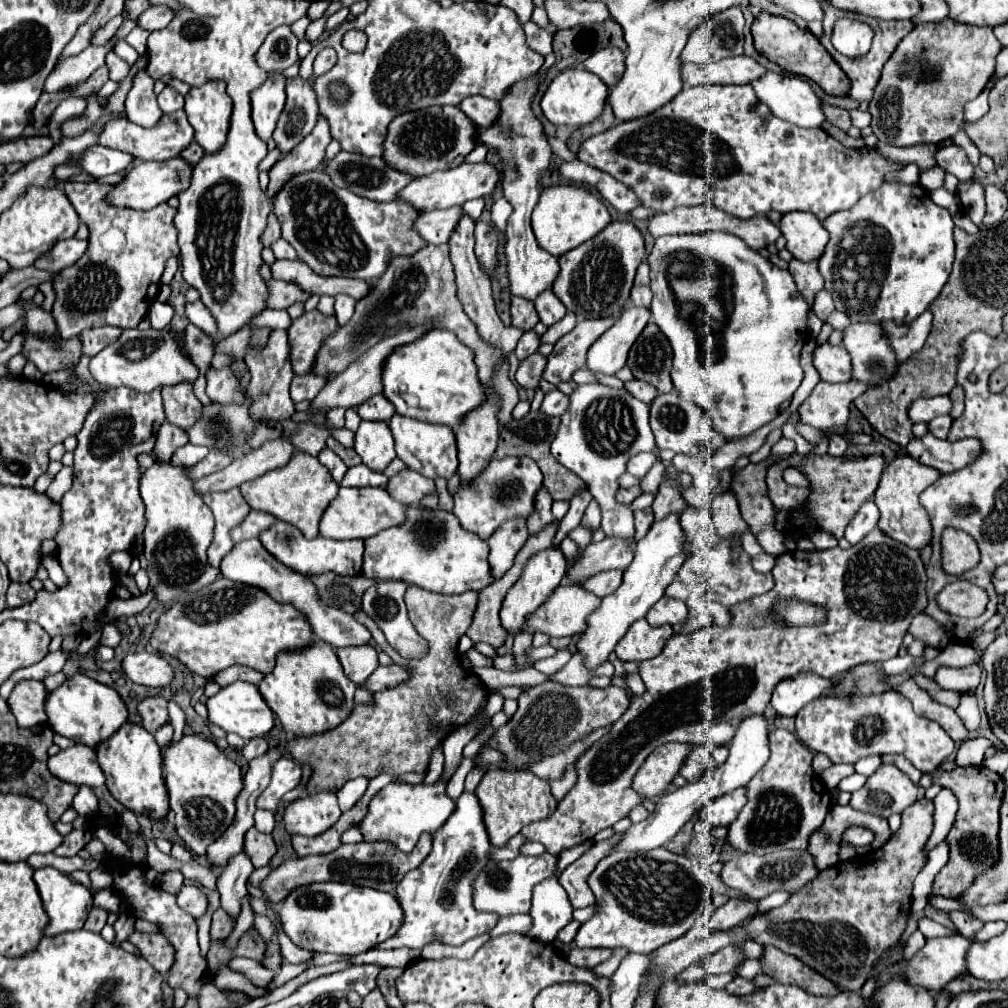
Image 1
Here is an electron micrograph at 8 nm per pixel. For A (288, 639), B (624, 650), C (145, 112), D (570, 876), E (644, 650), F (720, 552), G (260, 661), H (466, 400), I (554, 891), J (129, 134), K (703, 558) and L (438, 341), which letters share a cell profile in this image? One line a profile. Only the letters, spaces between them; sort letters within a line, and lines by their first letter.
A G
B E
C
D
F K
H L
I
J

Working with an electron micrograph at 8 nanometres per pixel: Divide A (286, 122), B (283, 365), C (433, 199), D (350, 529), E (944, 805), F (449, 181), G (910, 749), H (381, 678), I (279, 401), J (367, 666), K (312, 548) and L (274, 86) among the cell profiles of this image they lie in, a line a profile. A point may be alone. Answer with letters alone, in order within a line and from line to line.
A
B I
C F
D
E
G
H
J
K
L

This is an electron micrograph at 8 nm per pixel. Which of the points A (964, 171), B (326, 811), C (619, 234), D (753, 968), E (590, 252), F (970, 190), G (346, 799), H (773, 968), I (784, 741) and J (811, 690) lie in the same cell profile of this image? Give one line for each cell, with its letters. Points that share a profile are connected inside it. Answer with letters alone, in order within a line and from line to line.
A
B
C E
D
F
G
H
I
J

